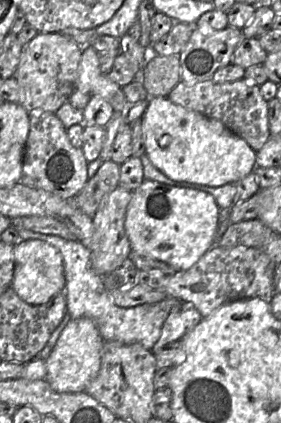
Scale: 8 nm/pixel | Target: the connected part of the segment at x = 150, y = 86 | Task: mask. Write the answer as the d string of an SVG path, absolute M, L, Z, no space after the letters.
M180 55L158 56L143 70L143 86L149 97L168 97L180 81Z

